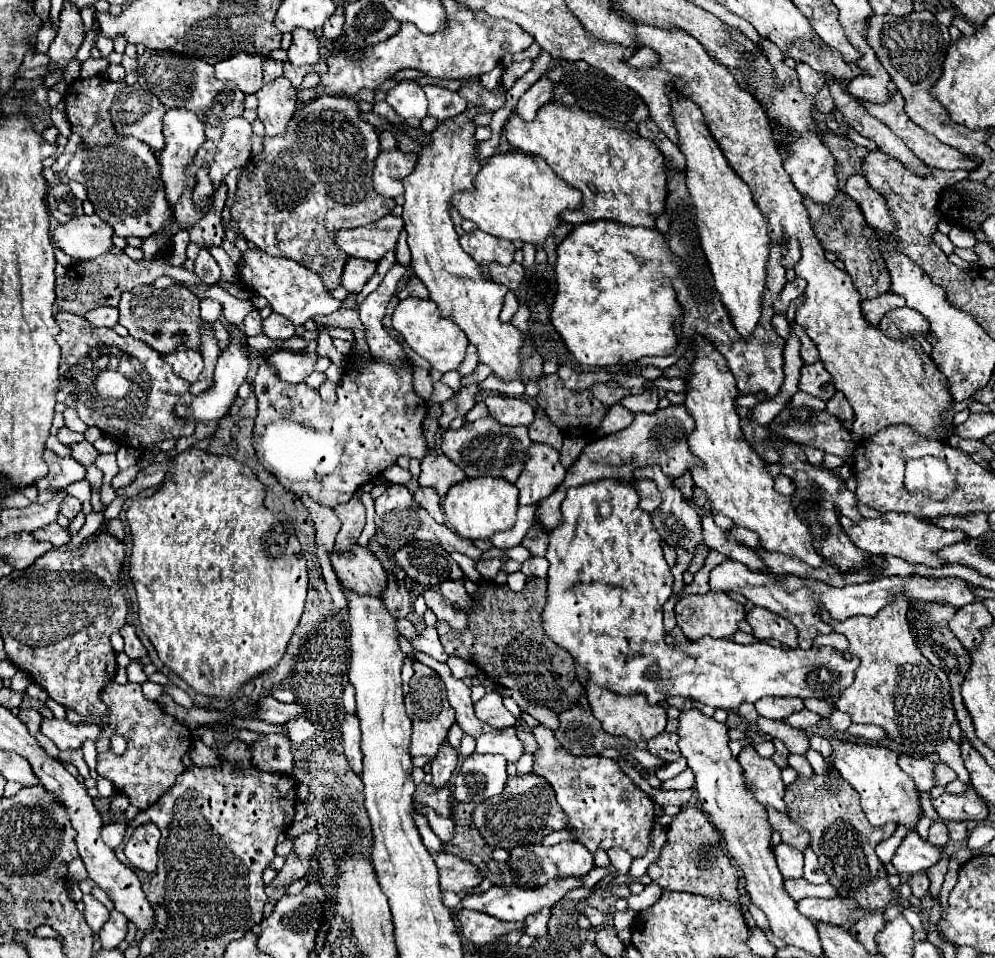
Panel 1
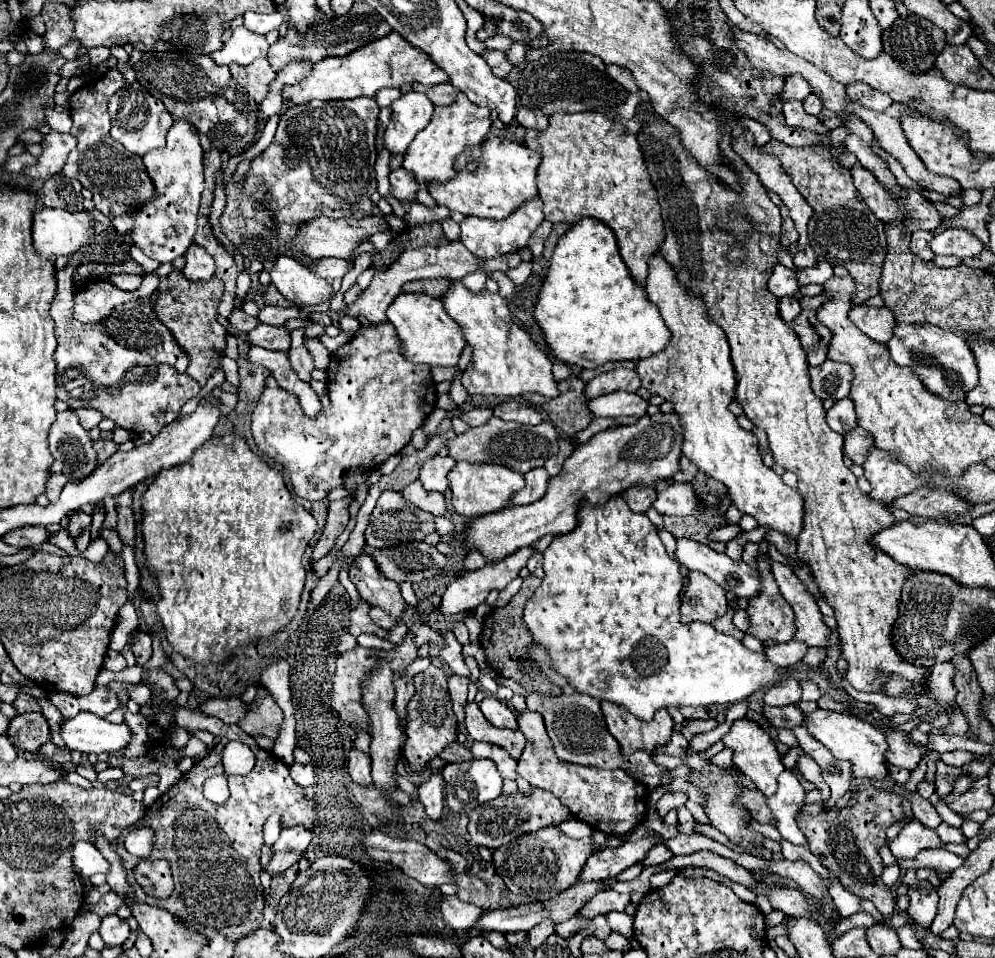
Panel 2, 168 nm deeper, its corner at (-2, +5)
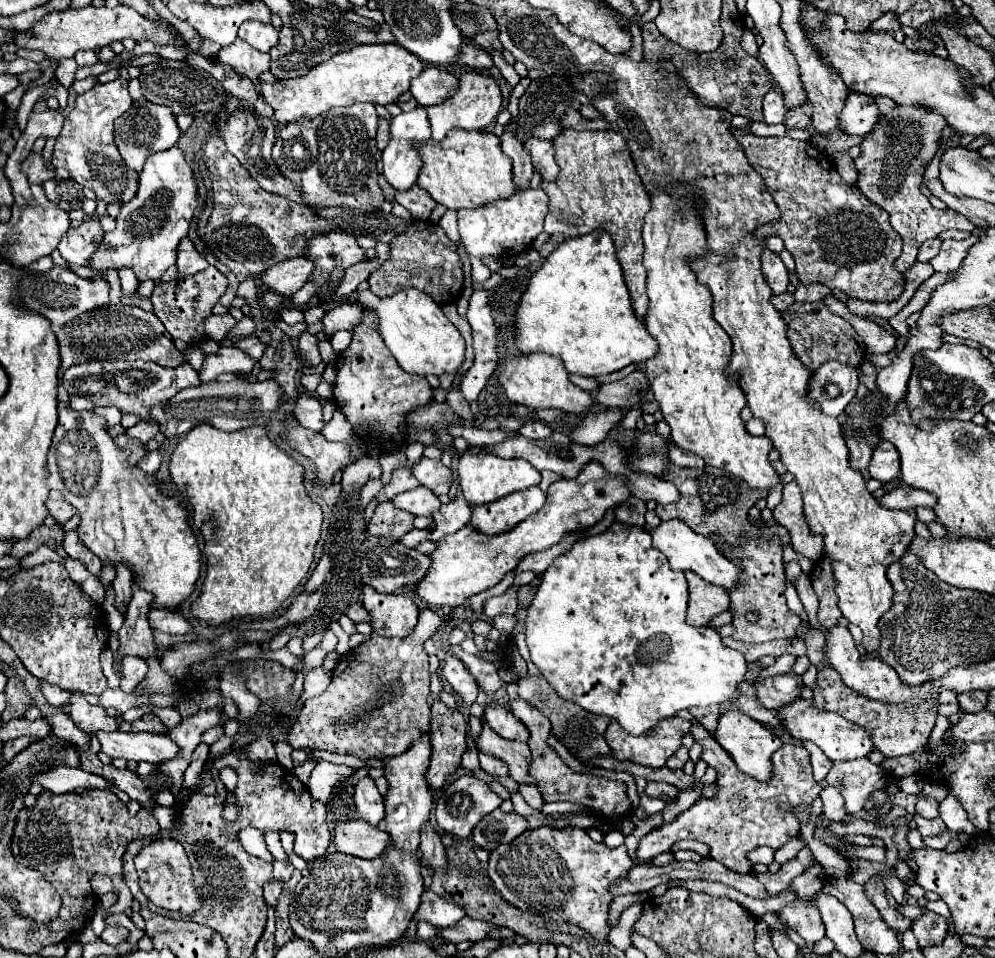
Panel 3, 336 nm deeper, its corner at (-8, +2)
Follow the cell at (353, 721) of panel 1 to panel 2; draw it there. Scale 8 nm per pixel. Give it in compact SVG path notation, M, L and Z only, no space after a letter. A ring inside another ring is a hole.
M356 748L350 750L350 758L348 758L348 772L352 776L352 780L360 786L370 786L372 778L370 778L370 756L366 752L360 752Z

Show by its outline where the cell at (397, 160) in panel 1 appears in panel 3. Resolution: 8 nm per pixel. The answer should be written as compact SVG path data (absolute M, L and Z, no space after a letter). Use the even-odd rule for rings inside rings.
M418 185L410 187L410 191L396 193L396 201L410 211L412 219L422 219L422 221L428 221L432 209L436 207L434 199L430 199L430 195L422 191Z

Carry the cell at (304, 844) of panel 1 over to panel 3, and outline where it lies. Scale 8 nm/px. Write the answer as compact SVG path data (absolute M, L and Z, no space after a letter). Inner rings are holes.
M276 881L266 883L266 887L264 887L264 901L266 901L266 905L268 907L276 907L280 893L282 893L282 883L276 883Z

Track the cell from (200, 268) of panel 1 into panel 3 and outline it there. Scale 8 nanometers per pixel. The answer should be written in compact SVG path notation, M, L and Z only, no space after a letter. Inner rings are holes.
M182 239L178 245L178 255L176 255L176 269L178 275L196 275L198 271L204 271L208 267L206 259L194 249L190 239Z

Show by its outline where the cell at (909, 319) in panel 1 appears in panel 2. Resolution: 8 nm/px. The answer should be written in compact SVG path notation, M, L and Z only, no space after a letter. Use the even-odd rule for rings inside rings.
M896 322L888 350L896 364L910 366L920 376L924 386L930 388L930 392L936 392L948 400L964 400L966 392L976 386L976 362L966 340L950 330L938 328L936 324Z

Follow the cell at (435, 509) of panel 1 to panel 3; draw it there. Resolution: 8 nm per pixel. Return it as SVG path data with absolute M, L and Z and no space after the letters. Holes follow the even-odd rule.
M418 487L414 491L398 493L392 499L392 503L394 503L394 507L404 509L404 511L408 511L412 515L426 515L426 517L430 517L440 507L438 497L426 487Z

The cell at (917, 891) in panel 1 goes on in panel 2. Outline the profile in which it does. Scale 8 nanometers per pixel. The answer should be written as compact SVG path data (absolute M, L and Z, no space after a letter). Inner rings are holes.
M924 886L924 888L910 888L910 908L908 916L912 918L914 924L928 928L936 916L936 906L938 906L938 894L934 886Z

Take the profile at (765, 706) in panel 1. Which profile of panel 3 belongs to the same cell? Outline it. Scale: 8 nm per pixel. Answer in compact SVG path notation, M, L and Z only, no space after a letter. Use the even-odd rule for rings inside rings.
M788 673L788 675L774 675L762 679L756 689L756 699L766 709L778 709L782 705L788 705L800 695L802 677Z

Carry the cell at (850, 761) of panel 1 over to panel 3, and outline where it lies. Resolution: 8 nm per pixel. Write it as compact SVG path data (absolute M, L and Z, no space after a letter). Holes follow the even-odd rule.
M794 699L792 703L776 709L776 713L780 715L782 727L800 741L812 741L816 743L832 761L848 761L848 759L858 759L862 755L868 755L874 745L870 735L866 733L864 727L856 727L856 723L850 723L846 719L842 719L842 715L838 713L830 713L830 711L822 711L818 707L814 707L812 699Z

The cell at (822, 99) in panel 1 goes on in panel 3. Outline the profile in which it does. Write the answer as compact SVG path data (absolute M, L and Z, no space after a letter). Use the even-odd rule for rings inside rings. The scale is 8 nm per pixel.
M806 103L806 109L802 107L802 111L790 111L784 119L784 125L790 129L794 129L794 127L804 129L810 125L810 115L812 115L812 107L810 107L810 103Z

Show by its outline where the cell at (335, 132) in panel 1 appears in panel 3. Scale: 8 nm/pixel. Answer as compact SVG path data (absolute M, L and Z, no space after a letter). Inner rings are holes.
M372 103L332 107L318 119L284 125L272 147L272 157L282 175L300 183L306 205L348 205L360 211L376 211L384 201L376 173L376 127L378 115Z

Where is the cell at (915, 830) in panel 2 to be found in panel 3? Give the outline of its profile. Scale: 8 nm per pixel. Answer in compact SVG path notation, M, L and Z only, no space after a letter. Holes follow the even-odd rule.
M914 813L914 821L916 821L918 831L920 831L922 837L940 835L940 833L946 831L946 825L944 825L944 821L942 821L940 817L936 817L936 819L924 819L924 817L920 817L918 813Z

